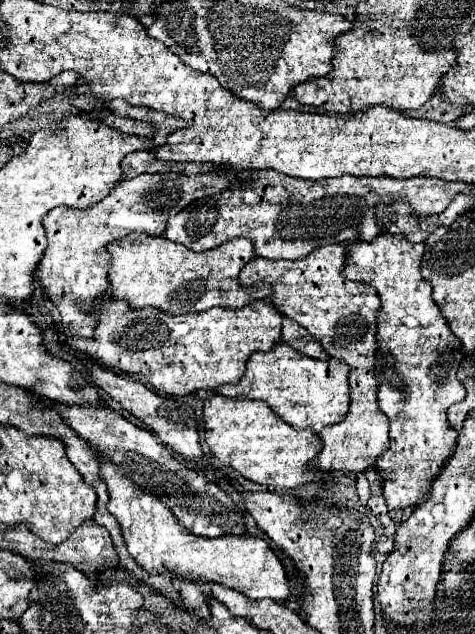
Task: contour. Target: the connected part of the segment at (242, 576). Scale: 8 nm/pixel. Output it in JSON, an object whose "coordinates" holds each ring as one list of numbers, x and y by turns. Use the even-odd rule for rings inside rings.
{"coordinates":[[105,455,99,459,99,477,107,485,109,513,119,521,121,535,125,539,129,555,147,573,163,573,167,569,177,581,189,579,195,583,221,583,231,587,249,599,273,599,285,601,289,597,289,579,277,555,267,541,251,535,223,535,223,537,199,537,187,531,167,505,163,505,151,491,133,483,125,471]]}

